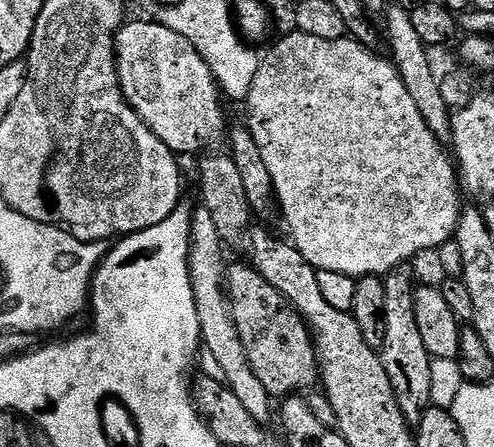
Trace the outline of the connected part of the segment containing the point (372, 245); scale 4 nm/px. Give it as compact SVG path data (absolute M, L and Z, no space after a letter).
M290 31L269 54L261 57L259 71L255 71L255 83L251 83L248 105L247 128L255 143L259 143L259 152L263 154L263 163L267 163L267 171L271 171L279 213L285 216L285 221L289 224L288 236L313 269L339 271L339 275L355 278L381 277L402 268L424 249L436 251L443 243L454 240L463 208L461 193L457 190L457 173L445 154L446 146L433 134L431 127L427 127L423 115L419 113L419 107L415 107L415 99L407 93L407 87L392 60L372 53L348 36L343 39L315 39L315 35Z

